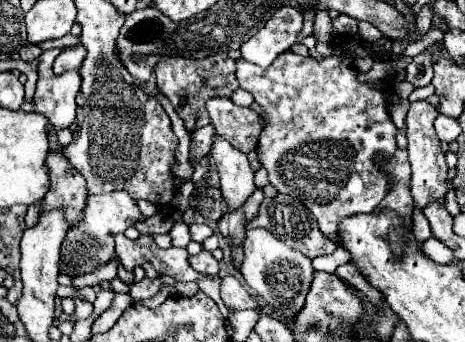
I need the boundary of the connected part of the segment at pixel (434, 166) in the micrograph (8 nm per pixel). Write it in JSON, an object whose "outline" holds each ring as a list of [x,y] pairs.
{"outline":[[[424,99],[424,101],[414,101],[410,103],[410,111],[406,117],[406,125],[408,125],[408,155],[410,155],[410,165],[412,165],[412,177],[410,177],[410,189],[412,189],[412,199],[414,203],[422,209],[424,205],[428,205],[428,201],[432,199],[442,199],[446,195],[446,173],[448,173],[448,165],[444,159],[444,153],[440,149],[440,141],[434,133],[434,119],[438,117],[436,107]]]}

